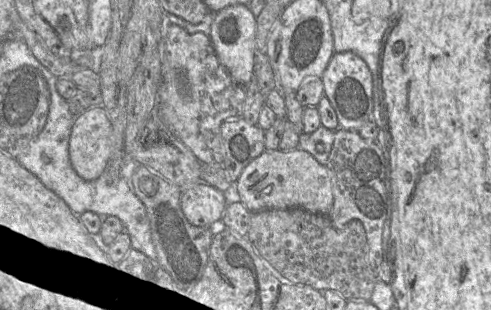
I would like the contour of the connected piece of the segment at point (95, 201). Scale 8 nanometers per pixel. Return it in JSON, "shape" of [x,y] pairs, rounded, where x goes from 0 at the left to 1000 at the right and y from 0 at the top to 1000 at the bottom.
{"shape":[[[114,277],[112,287],[102,281],[100,297],[102,332],[92,406],[47,494],[33,506],[35,519],[128,642],[155,694],[185,681],[206,700],[224,694],[240,700],[253,726],[253,745],[265,761],[267,800],[289,813],[310,842],[320,842],[297,671],[273,623],[265,590],[265,545],[271,523],[259,510],[251,539],[220,529],[193,581],[167,577],[147,539],[141,506],[141,452],[153,374],[143,361],[136,323],[118,300]]]}

